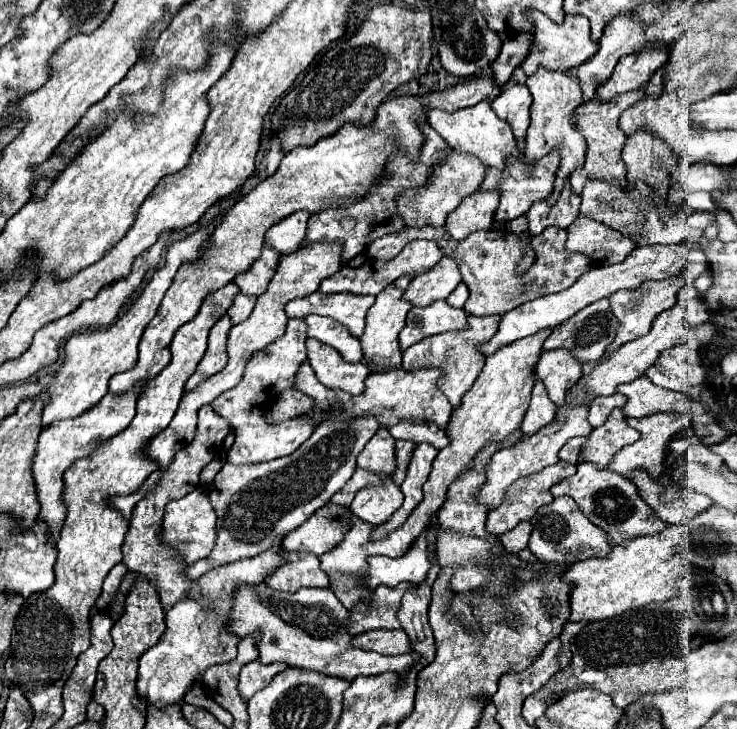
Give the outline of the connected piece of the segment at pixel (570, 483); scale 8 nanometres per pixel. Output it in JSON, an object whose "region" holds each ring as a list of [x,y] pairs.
{"region":[[[580,463],[578,471],[572,477],[566,477],[562,481],[558,481],[552,487],[552,495],[554,497],[562,497],[568,495],[572,497],[580,511],[600,529],[604,529],[608,533],[608,541],[612,545],[618,543],[628,543],[630,539],[636,537],[644,537],[644,535],[656,535],[660,533],[666,523],[660,521],[656,515],[652,515],[652,509],[648,509],[648,505],[640,499],[636,487],[632,487],[632,483],[628,479],[624,479],[622,475],[610,471],[610,469],[600,469],[596,463]]]}

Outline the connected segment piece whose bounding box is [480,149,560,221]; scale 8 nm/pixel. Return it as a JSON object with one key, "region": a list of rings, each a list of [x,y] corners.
{"region":[[[550,149],[548,155],[544,155],[536,161],[528,161],[524,153],[518,153],[516,157],[508,157],[506,163],[504,169],[487,169],[480,185],[480,189],[498,189],[500,191],[500,205],[496,209],[496,221],[512,221],[516,217],[522,217],[536,199],[544,199],[552,193],[556,171],[560,165],[560,155],[556,153],[556,149]]]}

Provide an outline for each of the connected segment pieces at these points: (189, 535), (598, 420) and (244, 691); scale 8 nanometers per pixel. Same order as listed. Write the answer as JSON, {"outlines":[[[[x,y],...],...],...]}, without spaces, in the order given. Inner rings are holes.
{"outlines":[[[[194,489],[182,499],[170,501],[164,515],[164,543],[172,545],[174,549],[180,549],[182,555],[186,555],[188,563],[194,563],[198,559],[204,559],[210,555],[210,551],[216,545],[216,511],[202,489]]],[[[614,393],[604,399],[594,399],[590,405],[590,411],[588,411],[588,421],[590,421],[592,429],[600,427],[606,421],[606,417],[610,415],[610,411],[616,407],[624,407],[624,403],[626,403],[626,399],[620,393]]],[[[250,661],[248,665],[244,665],[240,671],[240,683],[238,683],[238,691],[240,691],[242,699],[248,701],[256,691],[264,689],[276,673],[280,673],[284,669],[286,669],[284,663],[260,665],[258,661]]]]}

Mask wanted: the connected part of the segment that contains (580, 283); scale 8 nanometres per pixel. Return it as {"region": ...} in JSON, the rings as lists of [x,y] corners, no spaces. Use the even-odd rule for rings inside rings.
{"region":[[[688,241],[676,243],[676,245],[644,245],[644,247],[636,247],[632,251],[632,255],[628,255],[624,259],[624,263],[616,263],[616,265],[604,265],[604,267],[594,267],[592,271],[588,271],[588,275],[582,275],[572,287],[568,287],[566,291],[554,293],[554,295],[542,295],[542,299],[534,299],[528,303],[522,303],[520,307],[504,313],[500,317],[498,329],[494,333],[494,337],[482,345],[478,345],[478,351],[482,355],[492,355],[496,353],[500,347],[506,347],[518,339],[524,339],[528,335],[534,335],[542,329],[552,329],[560,323],[564,323],[566,319],[570,319],[572,315],[576,315],[580,309],[584,309],[586,305],[614,295],[616,291],[622,289],[636,289],[642,283],[650,281],[650,279],[666,279],[670,275],[676,275],[678,271],[682,271],[684,267],[692,265],[692,263],[700,263],[704,265],[704,255],[698,249],[690,249]]]}

